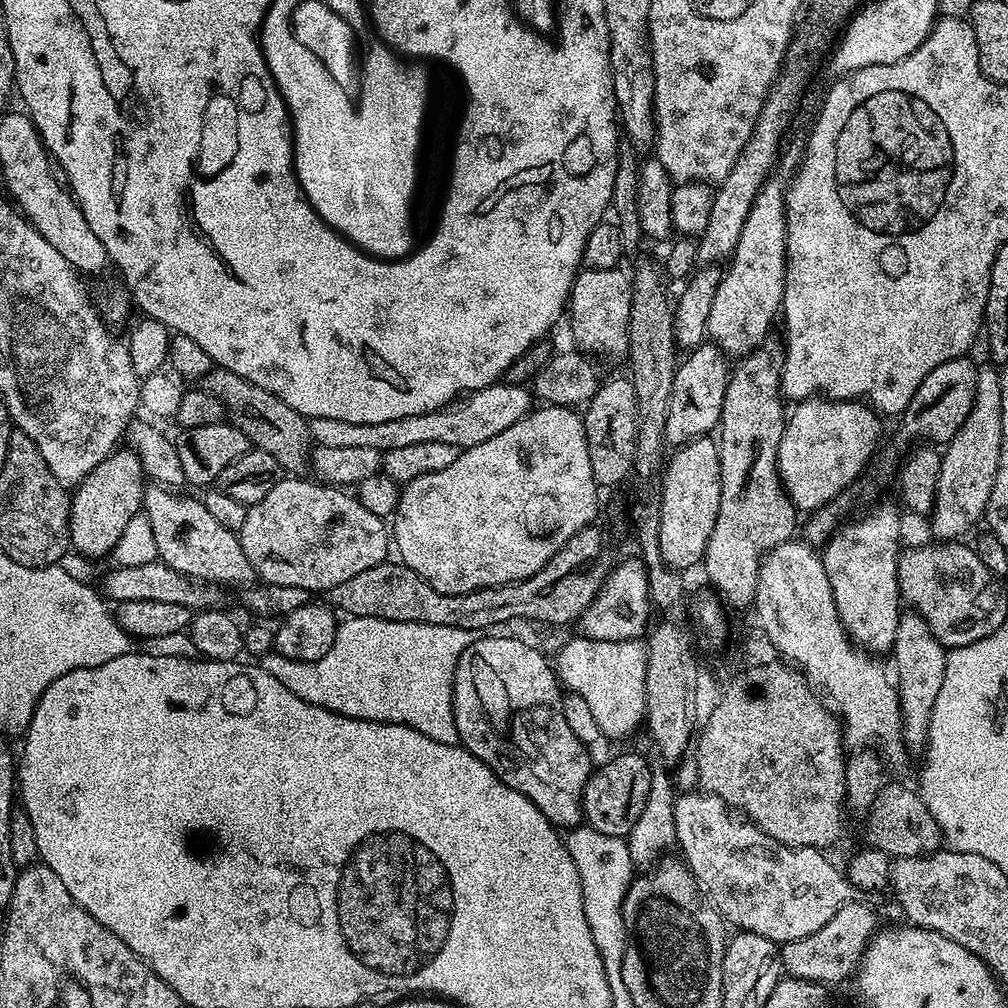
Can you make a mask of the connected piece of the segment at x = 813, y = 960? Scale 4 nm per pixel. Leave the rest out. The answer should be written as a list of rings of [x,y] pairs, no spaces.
[[[863,899],[842,905],[836,914],[820,930],[808,937],[785,943],[780,948],[783,971],[794,980],[815,980],[825,986],[833,986],[839,980],[853,975],[860,966],[860,959],[868,943],[878,931],[876,912]]]

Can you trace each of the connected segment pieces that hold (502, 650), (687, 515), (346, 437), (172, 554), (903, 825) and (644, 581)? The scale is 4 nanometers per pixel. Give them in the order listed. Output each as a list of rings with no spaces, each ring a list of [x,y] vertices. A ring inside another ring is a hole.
[[[484,634],[473,639],[472,644],[466,646],[466,650],[462,650],[462,658],[458,658],[458,666],[454,674],[454,686],[452,687],[452,701],[454,702],[454,722],[458,726],[460,744],[467,752],[477,756],[502,782],[506,782],[506,786],[518,790],[518,794],[526,794],[526,798],[530,798],[530,802],[534,802],[534,806],[538,806],[538,810],[542,810],[542,814],[546,814],[548,821],[556,825],[557,829],[571,830],[584,820],[584,791],[586,790],[586,782],[594,771],[592,756],[588,753],[591,752],[589,745],[575,737],[566,722],[566,717],[562,715],[562,702],[560,701],[562,685],[549,657],[539,647],[536,649],[534,645],[527,644],[524,640],[515,640],[512,636],[496,635],[500,634]]]
[[[712,438],[690,440],[675,449],[672,457],[666,460],[663,469],[664,489],[660,492],[658,503],[660,506],[660,549],[664,563],[670,568],[685,570],[701,563],[704,551],[710,538],[710,530],[714,530],[714,518],[718,518],[720,505],[720,449],[717,441]]]
[[[497,382],[476,392],[469,392],[444,408],[426,414],[410,414],[410,418],[394,418],[394,422],[342,422],[339,418],[311,418],[308,429],[319,447],[331,446],[333,450],[378,450],[383,454],[402,446],[414,446],[417,442],[450,442],[463,450],[494,438],[494,434],[502,434],[502,430],[514,426],[514,422],[521,420],[533,407],[533,393],[525,385]]]
[[[163,486],[144,489],[142,512],[150,518],[150,526],[154,529],[159,559],[194,581],[211,582],[217,586],[247,585],[247,580],[253,579],[254,573],[240,545],[239,535],[220,525],[210,515],[210,510],[206,510],[203,499],[176,495],[180,494]]]
[[[889,783],[880,789],[880,794],[866,812],[868,821],[864,832],[868,835],[867,843],[873,848],[880,848],[889,857],[927,856],[941,847],[940,827],[935,818],[926,810],[919,791],[903,788],[900,784]]]
[[[624,560],[621,564],[619,561],[608,573],[594,602],[590,602],[590,606],[586,606],[586,610],[579,616],[579,635],[602,642],[634,640],[645,635],[650,624],[648,612],[653,611],[652,601],[648,595],[648,574],[644,570],[636,572],[637,561],[633,560]]]

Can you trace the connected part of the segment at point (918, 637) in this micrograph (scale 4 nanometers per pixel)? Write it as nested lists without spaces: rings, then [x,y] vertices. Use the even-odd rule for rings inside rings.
[[[904,610],[900,613],[898,630],[894,634],[890,656],[891,659],[896,659],[895,675],[898,677],[900,713],[902,714],[900,739],[903,740],[905,749],[923,749],[928,742],[932,707],[934,701],[938,699],[938,690],[942,690],[948,652],[944,645],[938,642],[938,638],[934,638],[930,626],[926,626],[919,612]]]

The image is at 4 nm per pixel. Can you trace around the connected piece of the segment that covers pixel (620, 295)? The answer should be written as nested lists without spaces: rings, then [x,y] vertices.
[[[617,266],[614,268],[589,268],[576,273],[576,281],[572,284],[572,295],[570,297],[570,316],[572,312],[572,336],[576,339],[575,347],[585,354],[591,354],[593,357],[601,358],[605,356],[608,360],[616,360],[627,357],[628,355],[628,327],[630,326],[630,306],[632,305],[632,278],[626,271],[623,272],[623,267]]]

